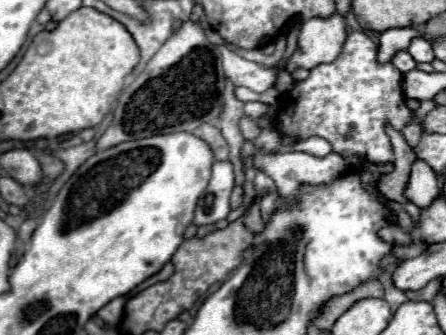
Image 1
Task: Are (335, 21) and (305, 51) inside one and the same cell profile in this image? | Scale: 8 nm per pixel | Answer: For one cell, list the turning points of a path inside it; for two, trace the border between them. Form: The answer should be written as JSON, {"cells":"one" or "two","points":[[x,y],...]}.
{"cells":"one","points":[[320,38]]}

